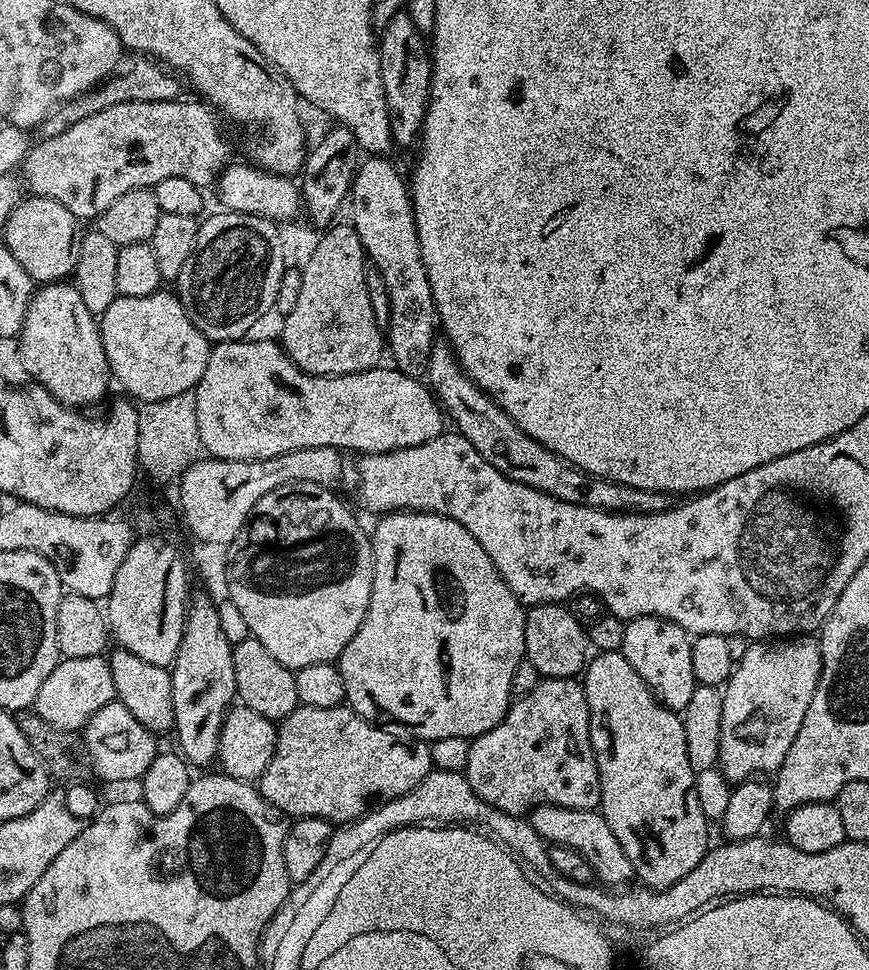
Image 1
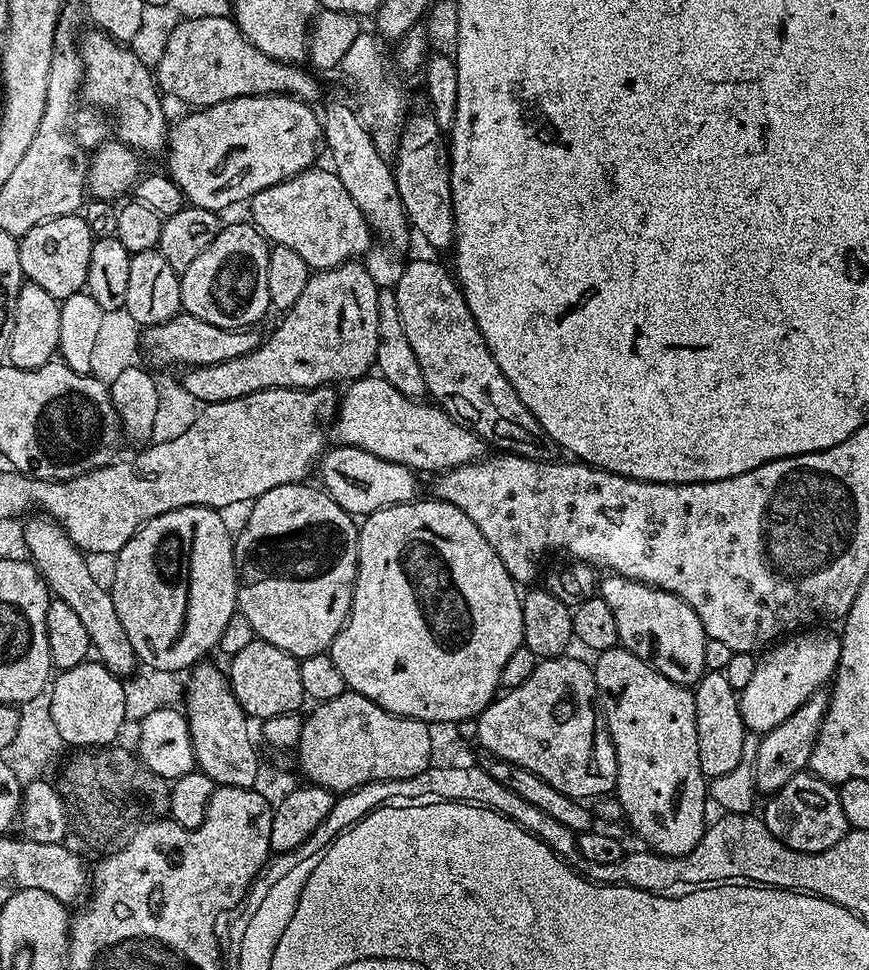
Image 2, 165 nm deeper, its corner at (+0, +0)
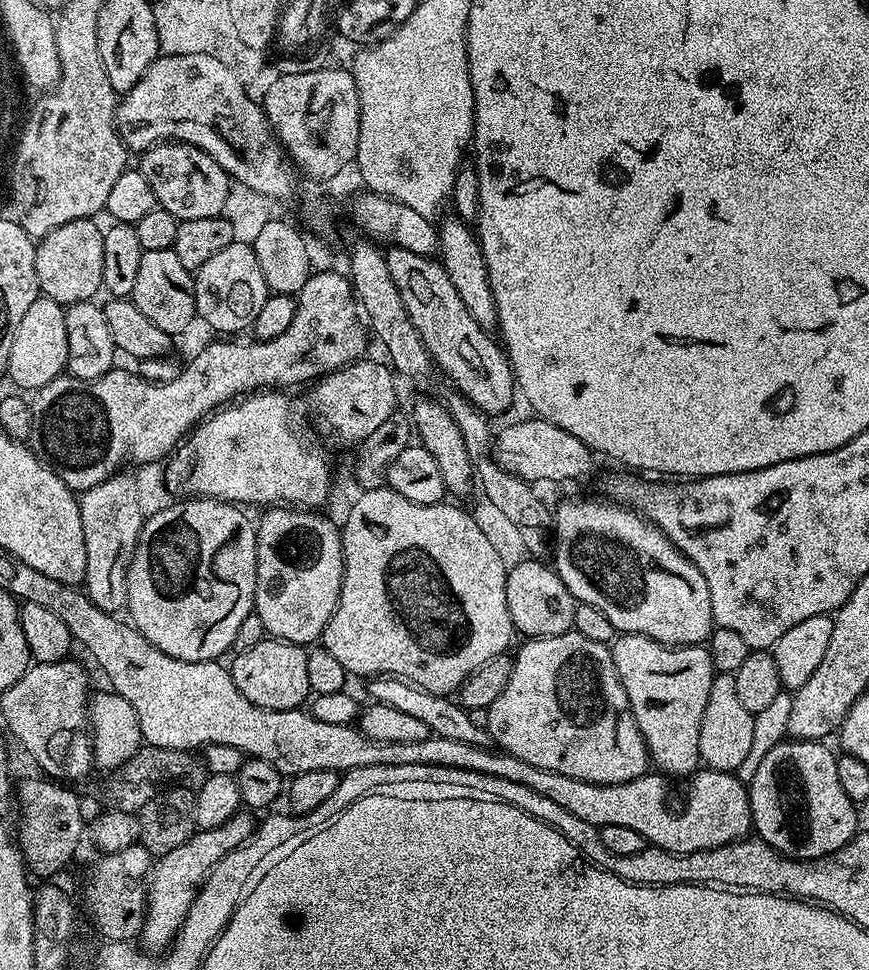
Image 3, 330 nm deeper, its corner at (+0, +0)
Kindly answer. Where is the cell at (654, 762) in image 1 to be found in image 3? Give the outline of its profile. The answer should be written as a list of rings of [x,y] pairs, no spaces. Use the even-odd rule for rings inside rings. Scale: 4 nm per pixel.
[[[633,632],[627,634],[617,635],[616,639],[610,645],[612,649],[612,661],[614,662],[614,670],[618,672],[618,678],[622,682],[622,686],[626,690],[626,698],[630,710],[634,714],[634,722],[638,726],[638,730],[642,734],[642,738],[648,747],[648,754],[653,765],[656,764],[661,773],[665,777],[673,778],[672,776],[684,776],[688,778],[693,775],[701,767],[702,761],[700,758],[700,751],[698,750],[698,730],[702,726],[702,710],[706,710],[706,698],[710,698],[710,686],[712,685],[712,677],[714,669],[712,667],[712,659],[708,653],[707,647],[704,646],[689,646],[686,648],[677,648],[667,644],[659,644],[657,640],[651,640],[645,636],[639,636]]]

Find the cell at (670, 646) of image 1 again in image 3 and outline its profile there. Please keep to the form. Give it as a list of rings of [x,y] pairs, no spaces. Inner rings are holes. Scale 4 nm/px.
[[[604,498],[599,499],[564,500],[557,506],[556,514],[554,510],[554,526],[556,522],[556,562],[554,562],[554,569],[562,582],[565,583],[566,589],[569,590],[575,601],[590,606],[598,606],[598,610],[602,610],[602,614],[606,614],[606,618],[610,618],[610,622],[616,628],[617,633],[627,634],[633,632],[639,636],[657,640],[659,644],[667,644],[677,648],[703,645],[708,637],[712,635],[714,621],[712,607],[710,606],[710,590],[706,586],[706,578],[702,578],[702,572],[672,545],[666,538],[666,534],[662,534],[656,525],[644,519],[640,513],[633,512],[631,508],[626,508],[622,504],[609,502]]]

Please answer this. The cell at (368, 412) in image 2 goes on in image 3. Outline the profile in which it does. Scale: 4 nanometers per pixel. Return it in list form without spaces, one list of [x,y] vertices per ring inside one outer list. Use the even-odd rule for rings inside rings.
[[[539,418],[512,422],[509,425],[509,428],[504,428],[501,432],[499,429],[495,433],[490,455],[510,474],[520,476],[529,482],[580,480],[583,476],[591,474],[597,457],[591,448],[578,442],[574,434],[566,434],[566,430]]]

